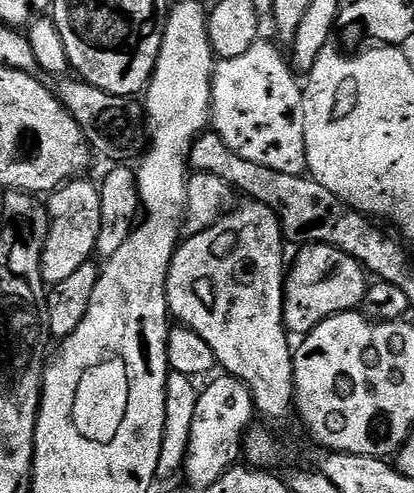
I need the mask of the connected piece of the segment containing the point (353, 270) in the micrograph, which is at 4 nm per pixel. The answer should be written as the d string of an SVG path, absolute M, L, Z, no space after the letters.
M307 243L298 252L298 257L293 257L286 273L284 285L284 303L282 305L282 315L286 325L287 333L305 334L315 328L320 322L324 322L329 316L335 316L337 312L352 312L361 305L362 299L366 297L368 287L368 273L363 268L362 263L348 254L344 250L336 250L327 244Z

